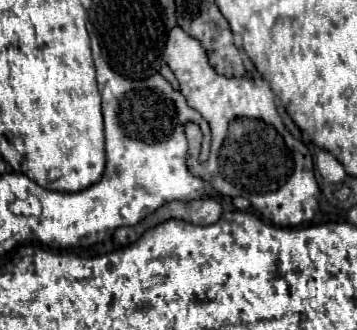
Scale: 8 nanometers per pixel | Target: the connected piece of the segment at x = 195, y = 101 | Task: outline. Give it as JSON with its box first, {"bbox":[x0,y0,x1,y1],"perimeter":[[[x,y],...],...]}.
{"bbox":[164,26,318,226],"perimeter":[[[178,26],[168,36],[164,60],[176,74],[190,106],[208,120],[212,130],[210,158],[198,164],[194,174],[210,182],[220,194],[248,198],[252,208],[258,208],[264,218],[272,218],[276,226],[310,222],[318,208],[318,184],[310,168],[312,160],[306,148],[284,130],[270,86],[246,78],[220,76],[208,64],[202,42]]]}

